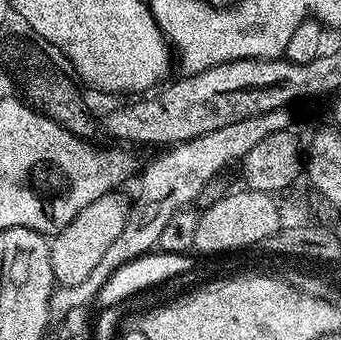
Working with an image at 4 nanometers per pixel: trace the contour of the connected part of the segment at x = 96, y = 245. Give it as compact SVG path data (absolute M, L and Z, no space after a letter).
M108 192L85 206L67 224L63 231L56 233L50 243L51 266L54 281L65 287L78 285L91 274L102 255L120 235L128 220L130 201L121 192Z

